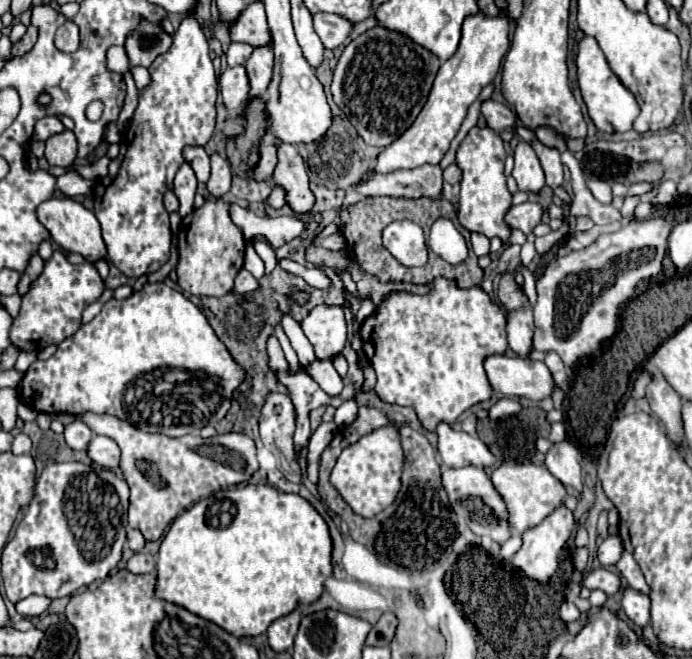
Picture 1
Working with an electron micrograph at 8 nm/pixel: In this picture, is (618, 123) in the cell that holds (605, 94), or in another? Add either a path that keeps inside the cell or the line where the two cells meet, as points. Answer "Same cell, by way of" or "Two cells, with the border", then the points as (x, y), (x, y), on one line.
Same cell, by way of (617, 106)

